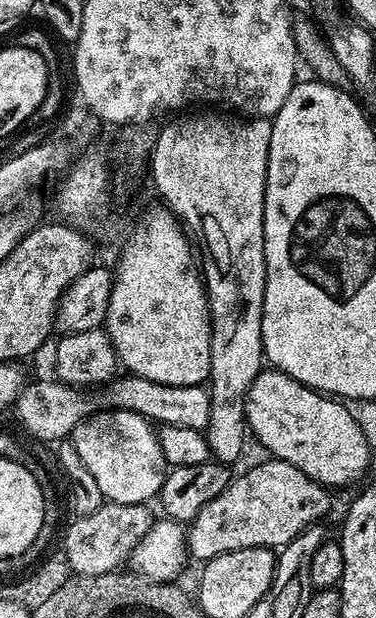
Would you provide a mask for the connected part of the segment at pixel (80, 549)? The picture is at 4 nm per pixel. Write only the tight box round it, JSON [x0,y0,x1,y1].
[62,501,154,577]

